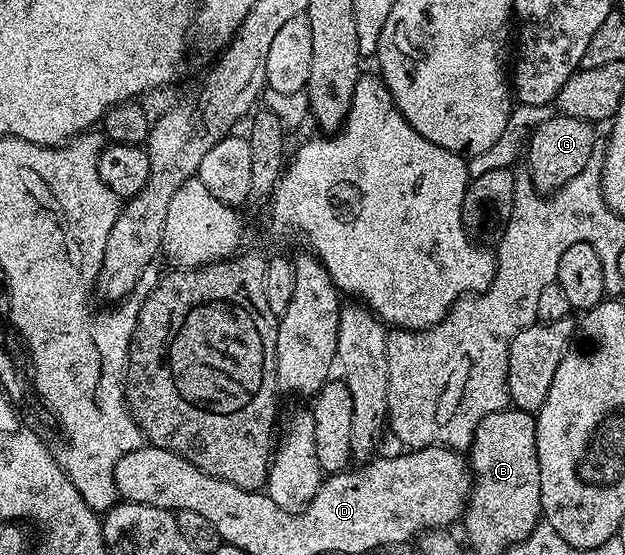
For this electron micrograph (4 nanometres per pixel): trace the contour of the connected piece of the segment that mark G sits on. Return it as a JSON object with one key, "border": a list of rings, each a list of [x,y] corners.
{"border":[[[564,115],[550,116],[548,121],[541,122],[527,138],[527,153],[529,149],[528,176],[533,182],[533,188],[542,195],[552,195],[563,188],[568,181],[575,179],[587,167],[591,155],[595,152],[593,145],[594,126],[590,122],[579,117],[566,117]]]}

